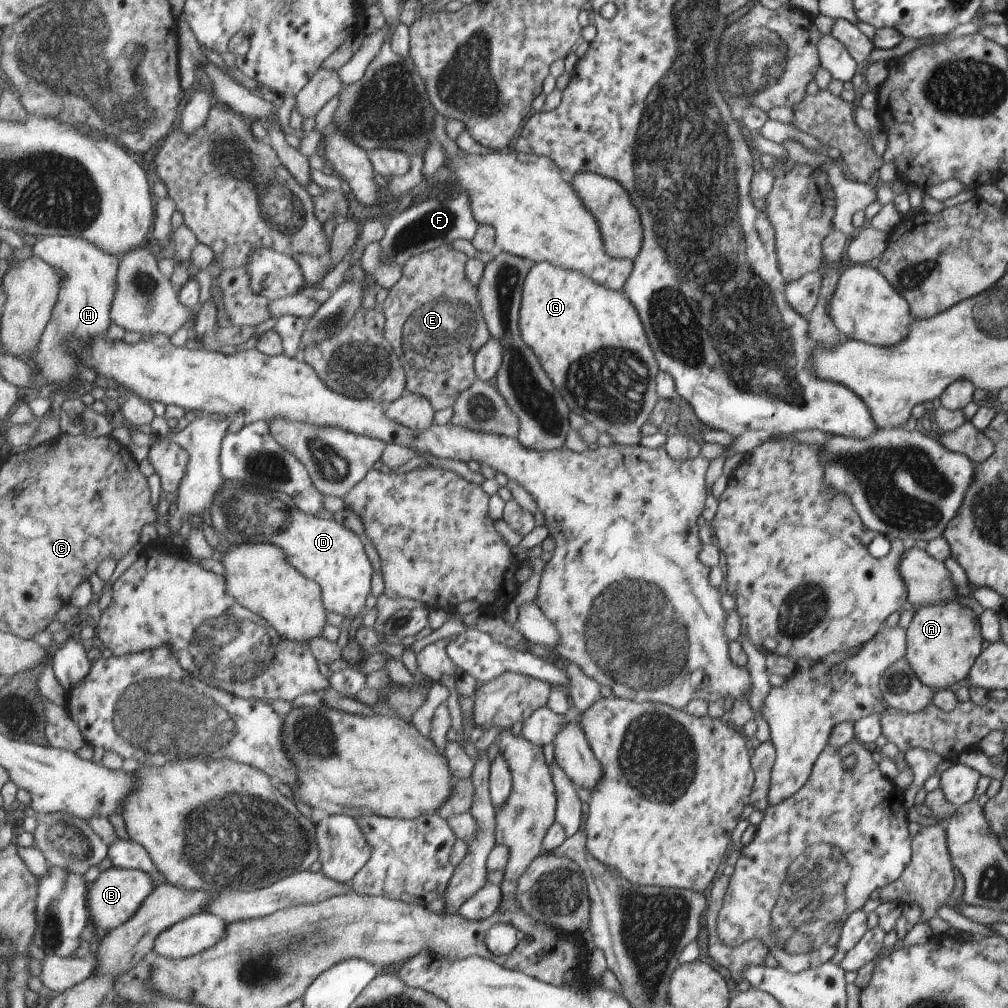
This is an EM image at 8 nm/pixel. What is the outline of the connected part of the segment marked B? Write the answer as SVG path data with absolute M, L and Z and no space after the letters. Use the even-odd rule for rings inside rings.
M110 867L89 885L87 904L91 921L96 928L107 932L119 928L120 925L123 926L125 922L135 918L135 914L139 914L139 910L146 904L147 898L155 892L157 885L155 878L149 872Z

